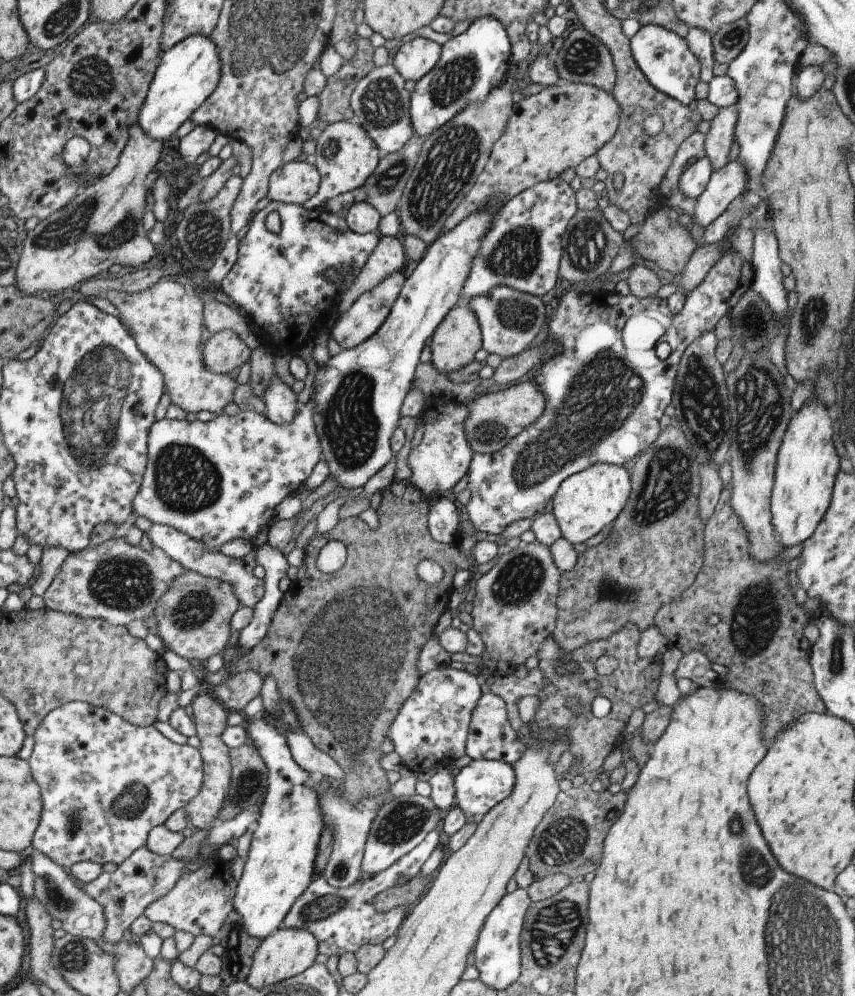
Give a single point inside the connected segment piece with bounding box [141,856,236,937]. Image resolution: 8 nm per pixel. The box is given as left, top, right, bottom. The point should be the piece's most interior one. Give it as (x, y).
(198, 903)

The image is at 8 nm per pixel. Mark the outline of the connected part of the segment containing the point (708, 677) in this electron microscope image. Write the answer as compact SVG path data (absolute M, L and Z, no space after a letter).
M689 652L679 660L677 669L674 671L674 680L685 678L699 687L713 687L717 674L712 671L710 665L701 652Z

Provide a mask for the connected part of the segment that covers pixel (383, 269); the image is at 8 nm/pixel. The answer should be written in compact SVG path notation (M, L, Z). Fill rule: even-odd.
M379 236L375 248L369 254L367 261L359 270L352 283L341 291L339 296L339 313L345 306L350 306L355 298L368 289L374 288L381 280L384 280L394 271L403 266L405 260L404 249L399 237Z

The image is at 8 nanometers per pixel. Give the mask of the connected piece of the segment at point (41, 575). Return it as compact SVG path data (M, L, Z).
M59 545L43 548L40 561L38 562L40 570L38 570L37 576L35 576L29 586L32 596L43 596L47 586L51 584L51 580L59 572L61 564L69 554L66 548Z

